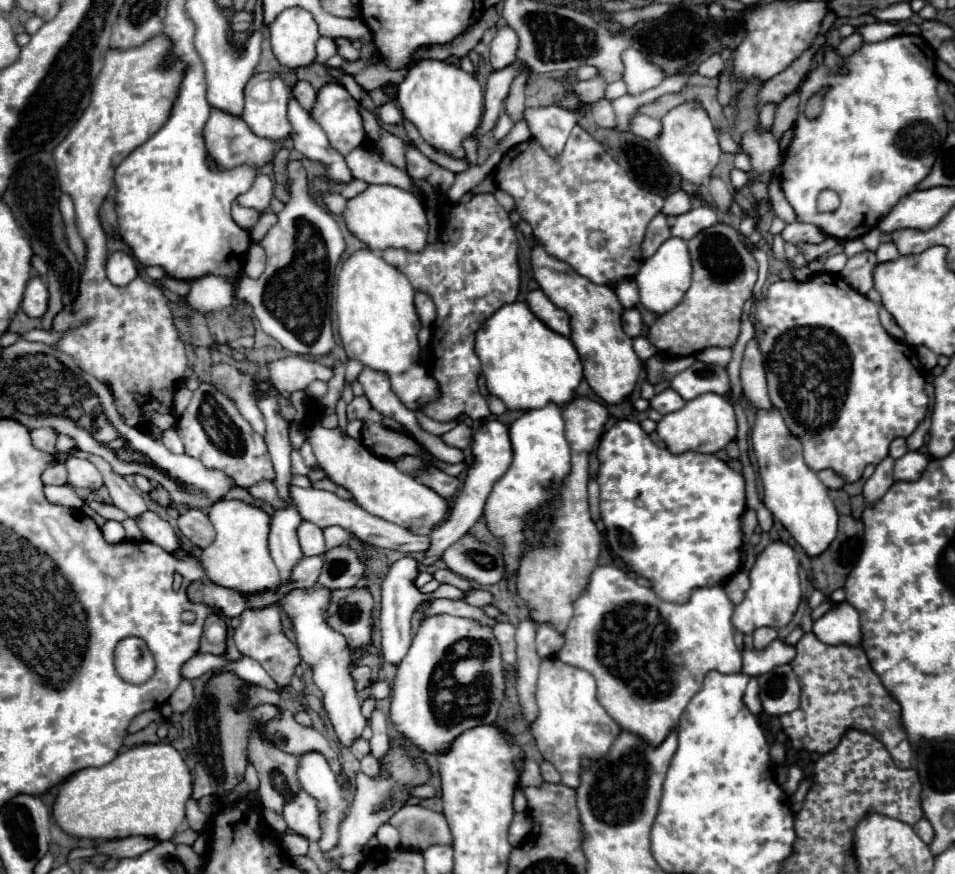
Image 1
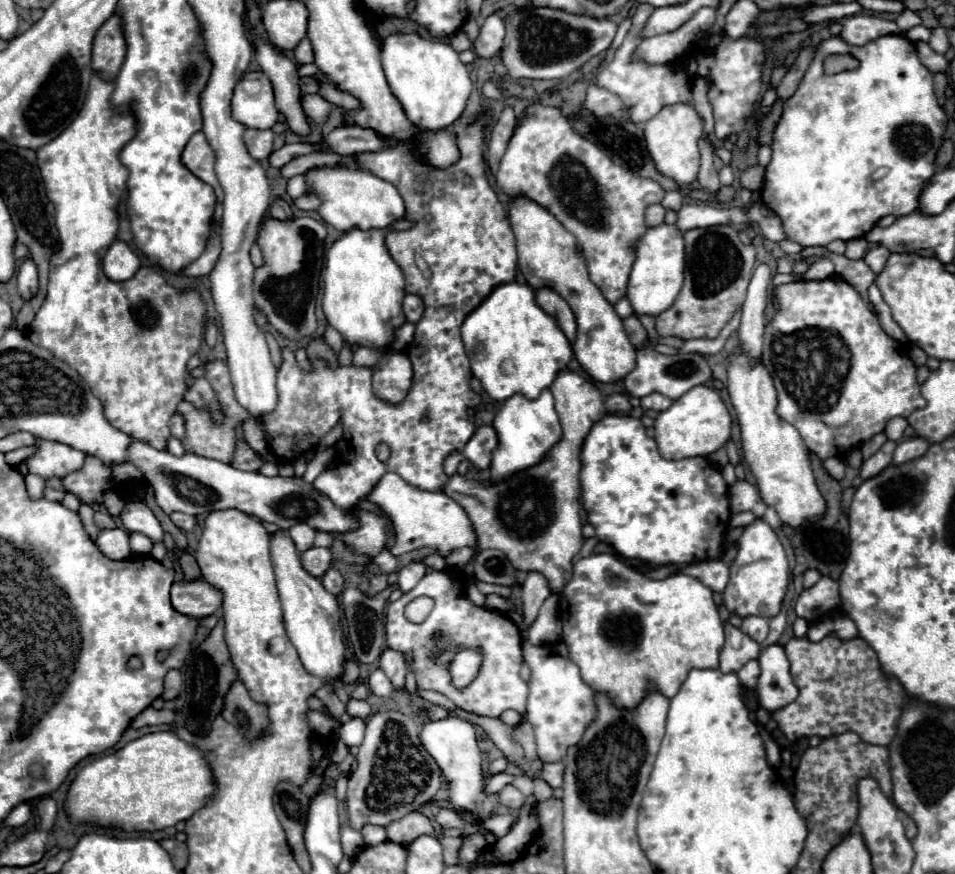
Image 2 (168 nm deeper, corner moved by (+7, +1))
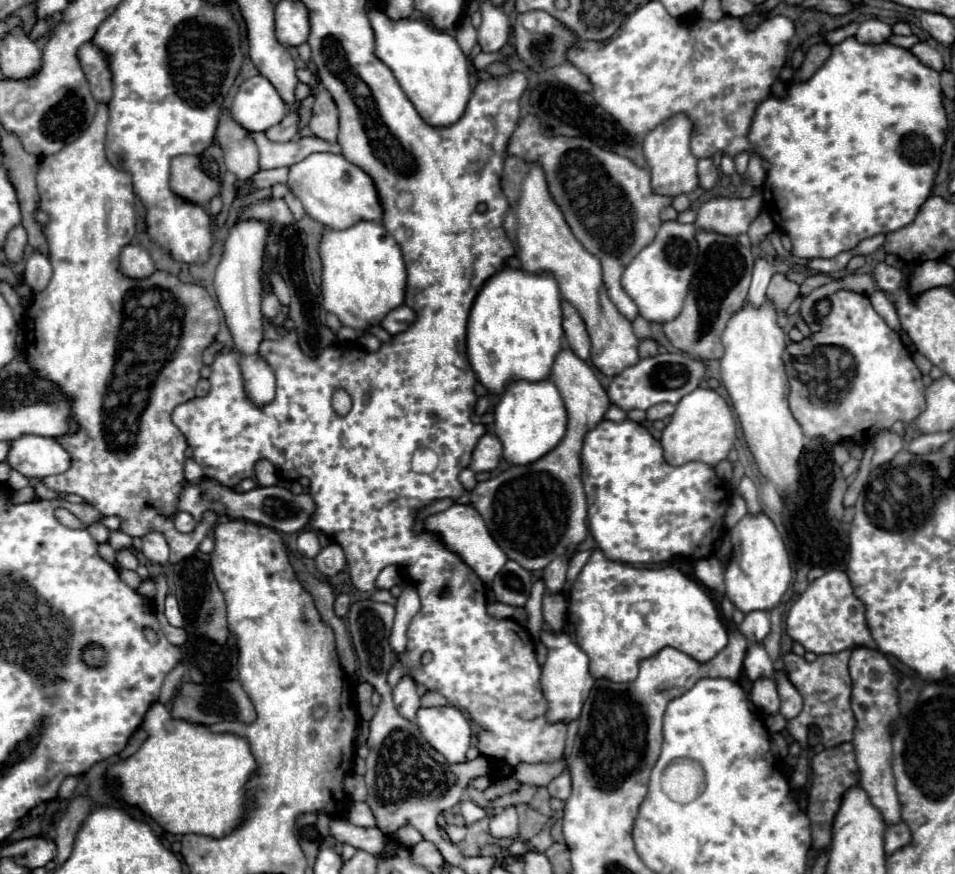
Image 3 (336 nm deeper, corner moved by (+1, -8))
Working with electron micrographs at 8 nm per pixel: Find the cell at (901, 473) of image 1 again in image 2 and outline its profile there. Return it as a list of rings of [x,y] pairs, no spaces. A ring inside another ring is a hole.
[[[915,436],[915,438],[907,438],[907,440],[901,440],[895,448],[895,454],[893,454],[893,464],[903,464],[905,460],[913,460],[913,458],[919,458],[927,452],[929,448],[929,442],[921,436]]]

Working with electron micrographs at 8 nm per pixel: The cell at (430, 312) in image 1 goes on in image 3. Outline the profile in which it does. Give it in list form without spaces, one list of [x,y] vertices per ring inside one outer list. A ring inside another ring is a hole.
[[[401,305],[397,309],[393,309],[383,321],[381,321],[381,327],[387,329],[391,335],[395,333],[401,333],[403,329],[409,329],[411,327],[411,321],[415,321],[415,311],[407,305]]]

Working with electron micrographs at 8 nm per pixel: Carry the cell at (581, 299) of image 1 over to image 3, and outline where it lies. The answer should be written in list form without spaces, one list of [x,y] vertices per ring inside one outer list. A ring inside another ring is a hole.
[[[507,157],[503,169],[503,193],[509,201],[509,221],[505,219],[505,231],[513,231],[513,243],[517,247],[517,257],[521,267],[529,273],[551,273],[559,283],[559,293],[567,299],[587,325],[591,339],[591,363],[607,377],[619,375],[623,369],[637,365],[637,345],[639,339],[617,307],[607,297],[607,289],[601,277],[601,263],[591,255],[571,233],[563,219],[561,209],[553,203],[543,169],[535,163],[525,163],[517,157]]]

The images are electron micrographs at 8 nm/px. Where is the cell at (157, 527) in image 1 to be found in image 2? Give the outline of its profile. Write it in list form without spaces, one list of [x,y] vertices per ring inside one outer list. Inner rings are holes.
[[[131,534],[131,554],[135,556],[147,556],[153,548],[153,542],[147,536],[141,534]]]

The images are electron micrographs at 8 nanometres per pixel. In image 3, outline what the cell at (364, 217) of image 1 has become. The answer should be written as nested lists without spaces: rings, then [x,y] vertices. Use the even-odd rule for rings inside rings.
[[[313,153],[313,155],[305,157],[301,163],[291,165],[287,187],[295,193],[297,199],[301,199],[307,215],[311,215],[315,221],[319,221],[321,225],[325,225],[329,229],[349,229],[351,225],[355,225],[355,221],[381,221],[381,217],[383,217],[383,205],[381,205],[373,179],[363,169],[349,163],[343,155]]]

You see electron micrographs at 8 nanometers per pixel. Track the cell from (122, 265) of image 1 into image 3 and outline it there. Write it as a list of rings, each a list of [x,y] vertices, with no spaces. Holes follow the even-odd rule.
[[[127,245],[119,255],[119,271],[131,279],[143,279],[149,277],[155,271],[155,267],[141,245]]]

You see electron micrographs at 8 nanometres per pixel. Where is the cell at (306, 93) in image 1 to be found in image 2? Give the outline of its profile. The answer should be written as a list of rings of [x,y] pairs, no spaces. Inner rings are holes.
[[[307,94],[303,98],[303,110],[315,124],[325,124],[331,114],[331,108],[333,106],[327,100],[323,100],[319,94]]]

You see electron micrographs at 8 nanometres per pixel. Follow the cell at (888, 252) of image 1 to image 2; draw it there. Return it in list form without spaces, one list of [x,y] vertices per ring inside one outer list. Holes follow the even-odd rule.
[[[875,246],[875,248],[871,248],[871,250],[865,254],[863,260],[867,262],[867,266],[869,266],[875,274],[879,274],[879,272],[883,270],[889,254],[891,254],[891,252],[889,252],[885,246]]]

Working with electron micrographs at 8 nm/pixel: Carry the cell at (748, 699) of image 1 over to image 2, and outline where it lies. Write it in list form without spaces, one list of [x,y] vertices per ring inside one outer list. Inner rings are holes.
[[[749,660],[739,672],[737,672],[737,676],[739,676],[739,682],[743,684],[743,686],[747,686],[747,688],[755,688],[757,686],[757,680],[759,680],[759,662],[757,660]]]

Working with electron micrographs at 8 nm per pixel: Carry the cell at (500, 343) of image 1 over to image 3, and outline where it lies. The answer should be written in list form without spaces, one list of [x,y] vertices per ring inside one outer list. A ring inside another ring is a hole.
[[[505,267],[485,281],[479,291],[467,324],[467,357],[477,375],[477,379],[487,387],[487,391],[499,395],[507,389],[507,381],[545,381],[551,375],[551,365],[557,353],[565,347],[563,325],[561,325],[561,297],[557,281],[547,275],[533,275],[519,269]]]

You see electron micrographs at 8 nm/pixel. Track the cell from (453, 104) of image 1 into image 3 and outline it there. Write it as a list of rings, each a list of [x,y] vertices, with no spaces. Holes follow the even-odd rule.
[[[367,5],[367,11],[375,31],[375,55],[393,71],[403,93],[409,97],[423,121],[435,127],[447,127],[459,121],[473,89],[467,71],[467,57],[459,49],[455,37],[445,31],[437,31],[433,25],[423,21],[391,21],[371,5]]]

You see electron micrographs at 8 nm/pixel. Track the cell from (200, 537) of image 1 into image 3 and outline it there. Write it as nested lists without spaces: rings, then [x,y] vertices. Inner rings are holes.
[[[177,513],[177,517],[175,517],[175,529],[177,531],[181,531],[181,533],[191,533],[193,529],[195,529],[195,521],[193,521],[193,517],[189,515],[189,513]]]

